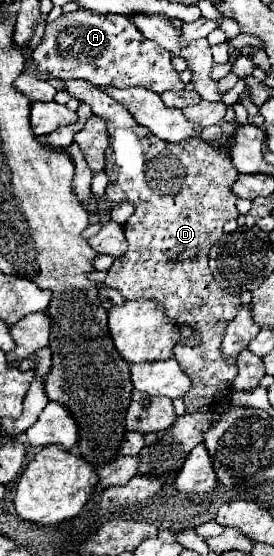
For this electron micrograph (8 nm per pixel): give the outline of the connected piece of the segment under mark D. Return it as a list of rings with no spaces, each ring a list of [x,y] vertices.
[[[63,81],[65,91],[87,103],[97,117],[103,117],[107,121],[109,131],[109,147],[105,153],[105,173],[107,173],[107,189],[105,199],[113,205],[129,201],[135,205],[133,217],[123,225],[123,233],[127,239],[127,251],[113,261],[113,265],[107,271],[105,285],[117,289],[125,301],[139,301],[139,299],[151,299],[157,301],[163,309],[163,313],[173,319],[179,327],[189,325],[193,331],[199,329],[199,335],[193,333],[191,339],[181,339],[179,345],[175,345],[175,359],[179,367],[187,373],[191,379],[191,389],[185,393],[183,401],[187,405],[189,413],[195,413],[197,409],[205,405],[215,405],[215,391],[227,389],[229,381],[235,379],[237,367],[227,365],[221,357],[219,345],[225,333],[225,327],[229,319],[235,317],[241,309],[241,301],[237,295],[227,295],[219,289],[215,283],[209,265],[207,265],[207,253],[217,243],[217,239],[223,233],[223,225],[229,219],[237,219],[239,211],[235,207],[237,195],[231,193],[233,179],[239,175],[237,169],[231,165],[231,159],[227,153],[213,149],[207,141],[181,141],[181,143],[165,143],[157,139],[147,127],[141,127],[135,123],[135,119],[127,113],[123,105],[113,101],[107,93],[103,93],[99,87],[93,87],[89,81]]]

